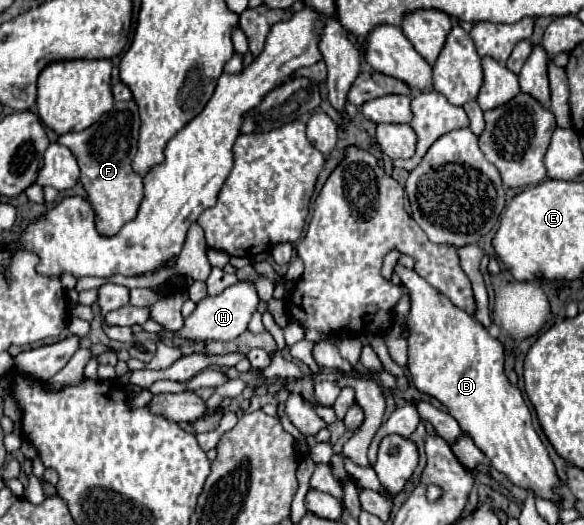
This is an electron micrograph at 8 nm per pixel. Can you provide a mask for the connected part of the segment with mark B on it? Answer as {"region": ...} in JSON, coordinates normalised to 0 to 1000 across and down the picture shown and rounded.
{"region":[[[683,499],[676,503],[676,522],[687,530],[687,541],[700,552],[704,568],[704,587],[697,598],[697,651],[700,651],[700,690],[697,701],[704,709],[707,731],[714,743],[724,743],[728,750],[748,758],[759,766],[769,781],[769,789],[786,804],[789,819],[800,823],[820,857],[834,869],[834,876],[851,891],[854,899],[868,903],[868,910],[896,930],[916,933],[916,945],[937,949],[937,952],[954,952],[947,930],[954,926],[957,910],[950,907],[950,888],[923,834],[923,827],[913,815],[909,804],[909,781],[902,777],[896,750],[885,735],[878,735],[865,709],[861,709],[861,655],[837,640],[830,621],[817,613],[817,606],[789,587],[783,587],[762,560],[748,556],[728,530],[721,530],[711,514],[700,514],[687,507]]]}

